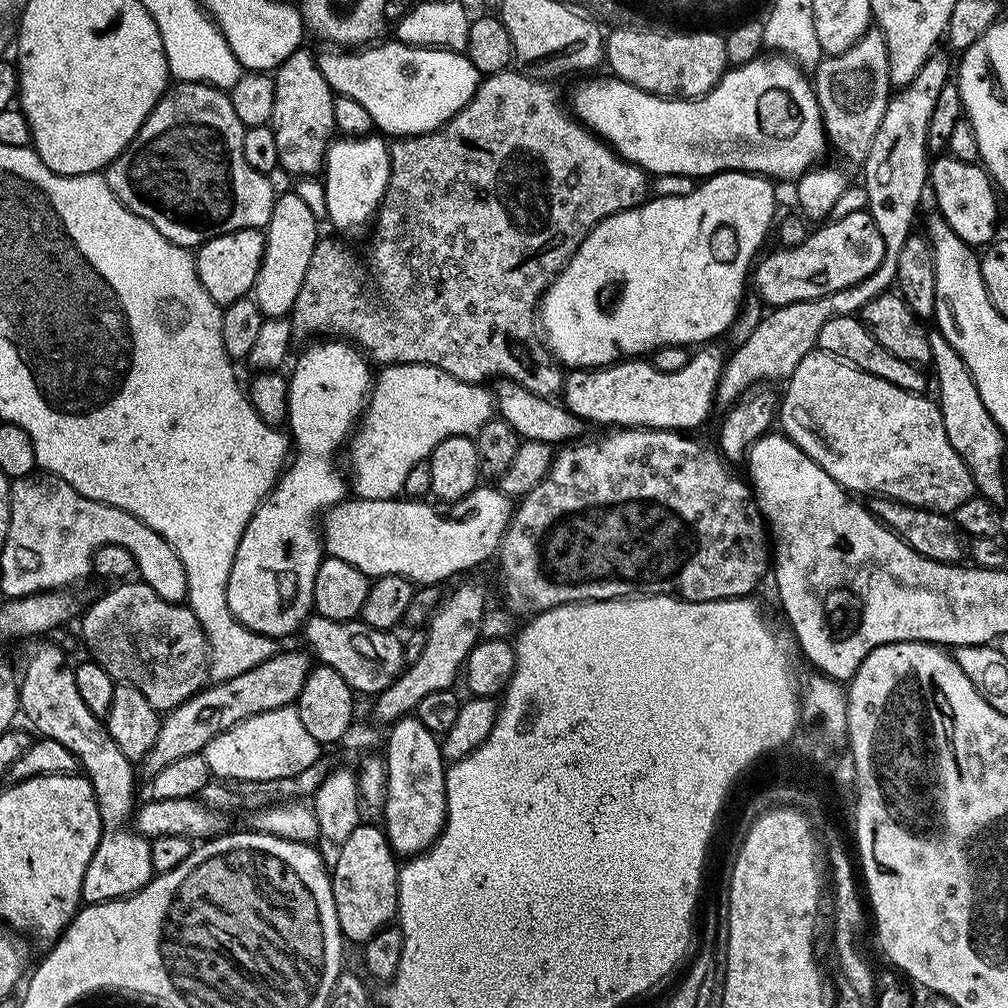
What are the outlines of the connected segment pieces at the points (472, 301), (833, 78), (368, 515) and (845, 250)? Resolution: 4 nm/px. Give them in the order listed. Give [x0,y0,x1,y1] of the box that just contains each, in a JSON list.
[[290,70,650,397],[810,30,893,166],[322,486,513,586],[750,210,884,309]]

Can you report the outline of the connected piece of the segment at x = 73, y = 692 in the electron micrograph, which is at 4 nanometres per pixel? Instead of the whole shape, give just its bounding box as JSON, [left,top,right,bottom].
[19,644,154,905]

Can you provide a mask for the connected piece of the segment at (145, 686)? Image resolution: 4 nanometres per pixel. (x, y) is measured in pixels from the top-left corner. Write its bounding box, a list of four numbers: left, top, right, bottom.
[78,583,209,714]

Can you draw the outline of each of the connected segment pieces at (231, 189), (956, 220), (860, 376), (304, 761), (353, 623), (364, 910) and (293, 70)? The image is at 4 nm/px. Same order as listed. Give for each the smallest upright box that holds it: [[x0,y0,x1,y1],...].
[[106,82,278,250],[928,154,1000,246],[778,350,974,514],[203,706,321,781],[302,614,404,694],[330,822,401,946],[270,50,336,176]]

